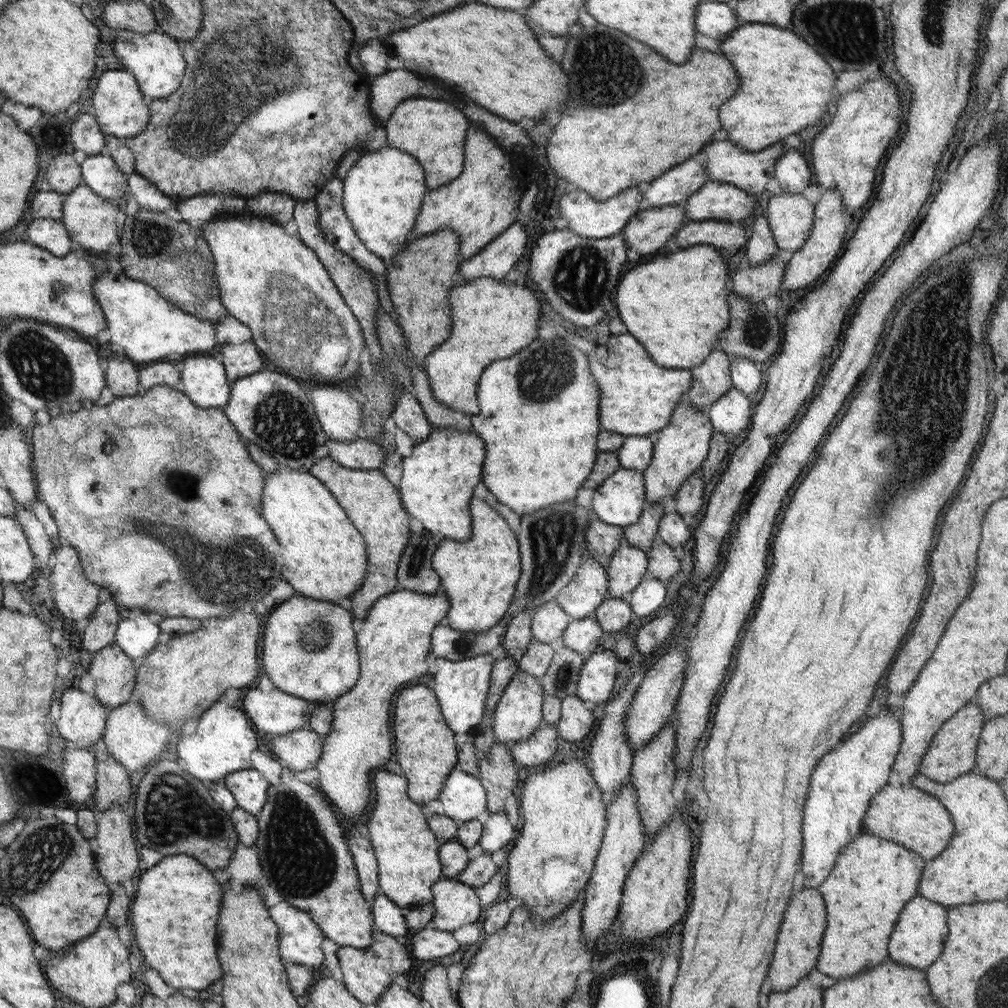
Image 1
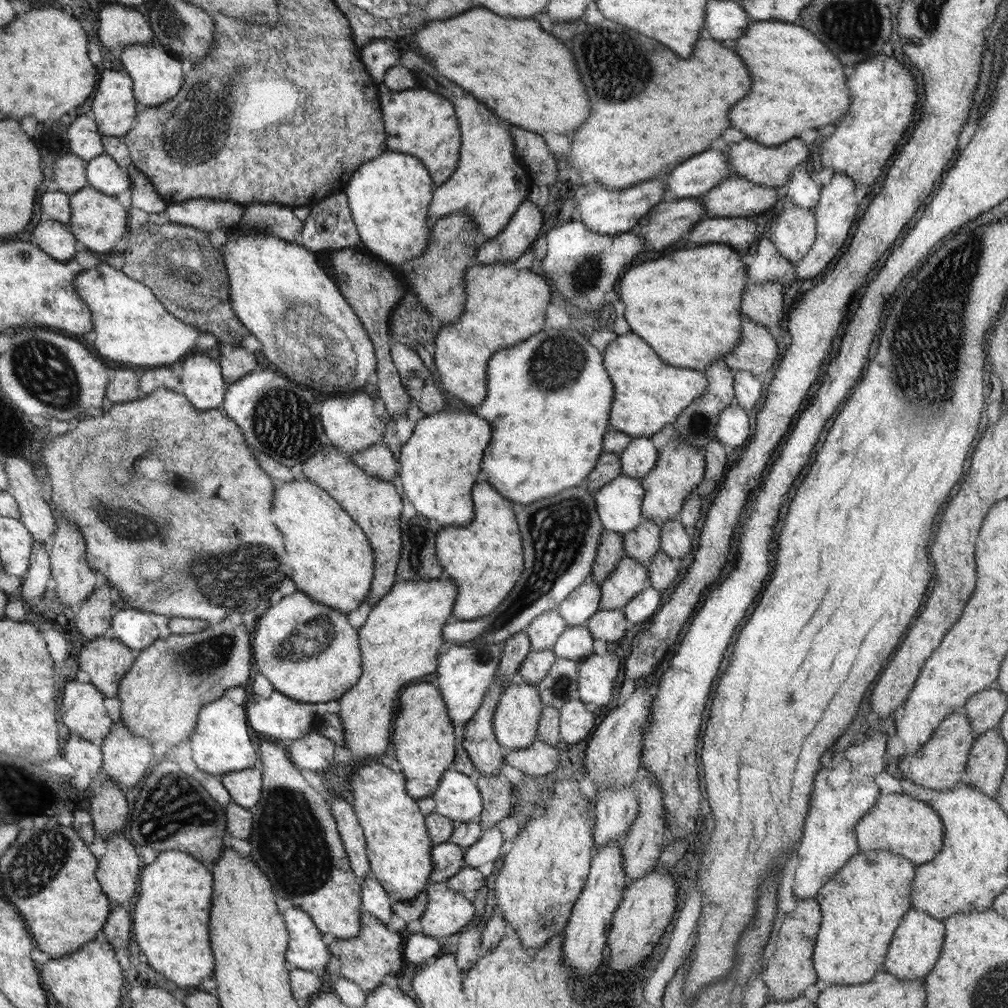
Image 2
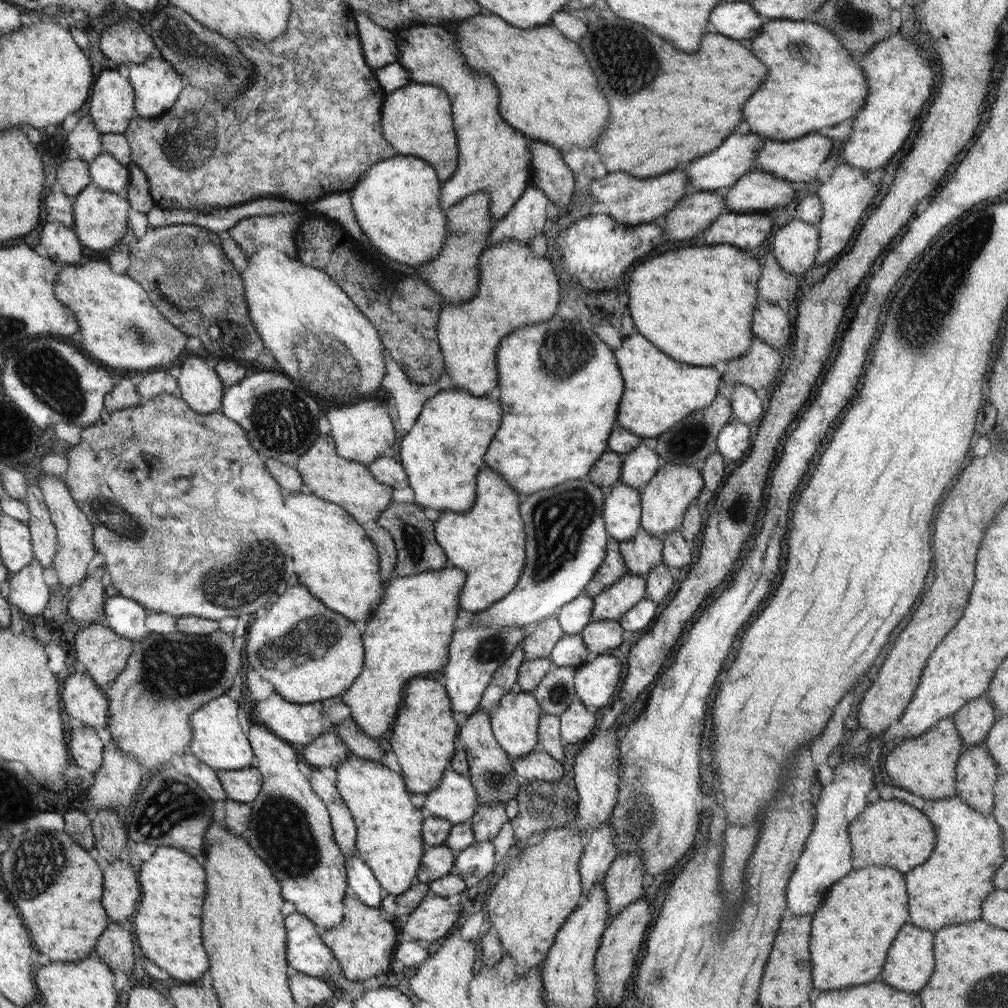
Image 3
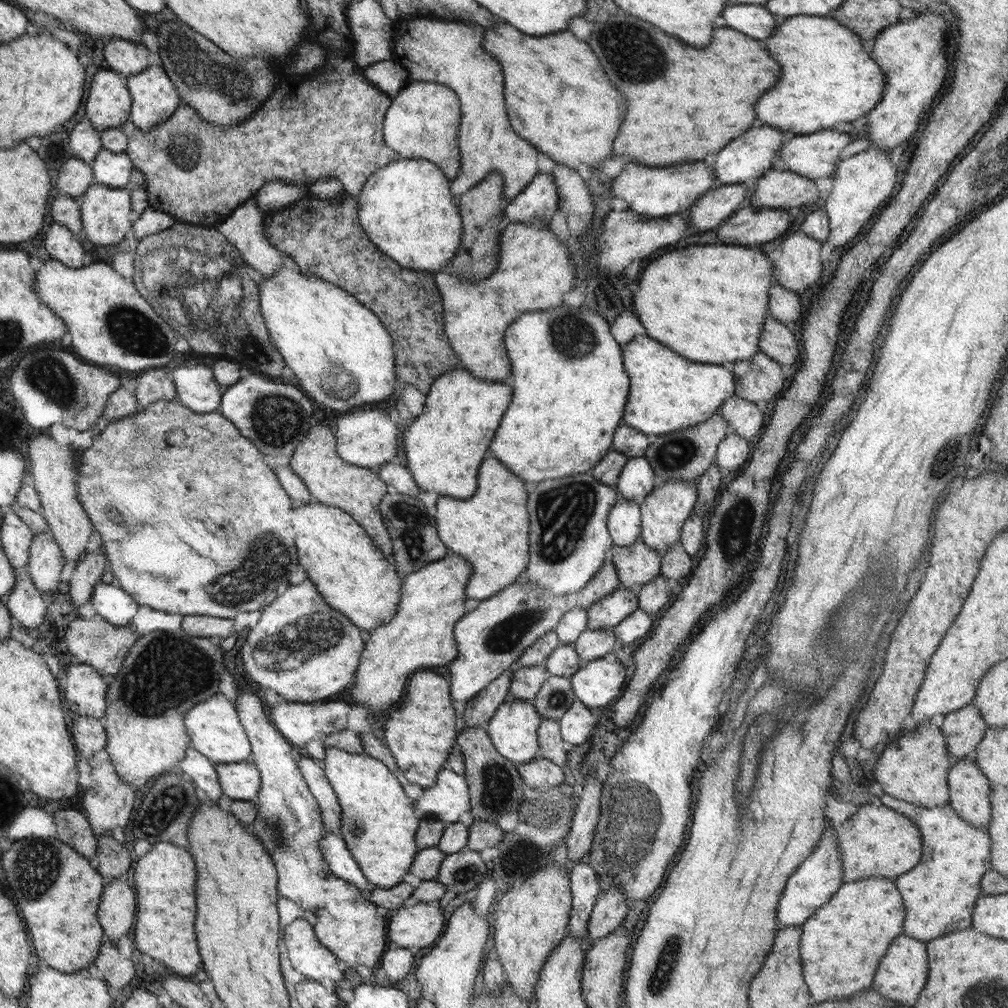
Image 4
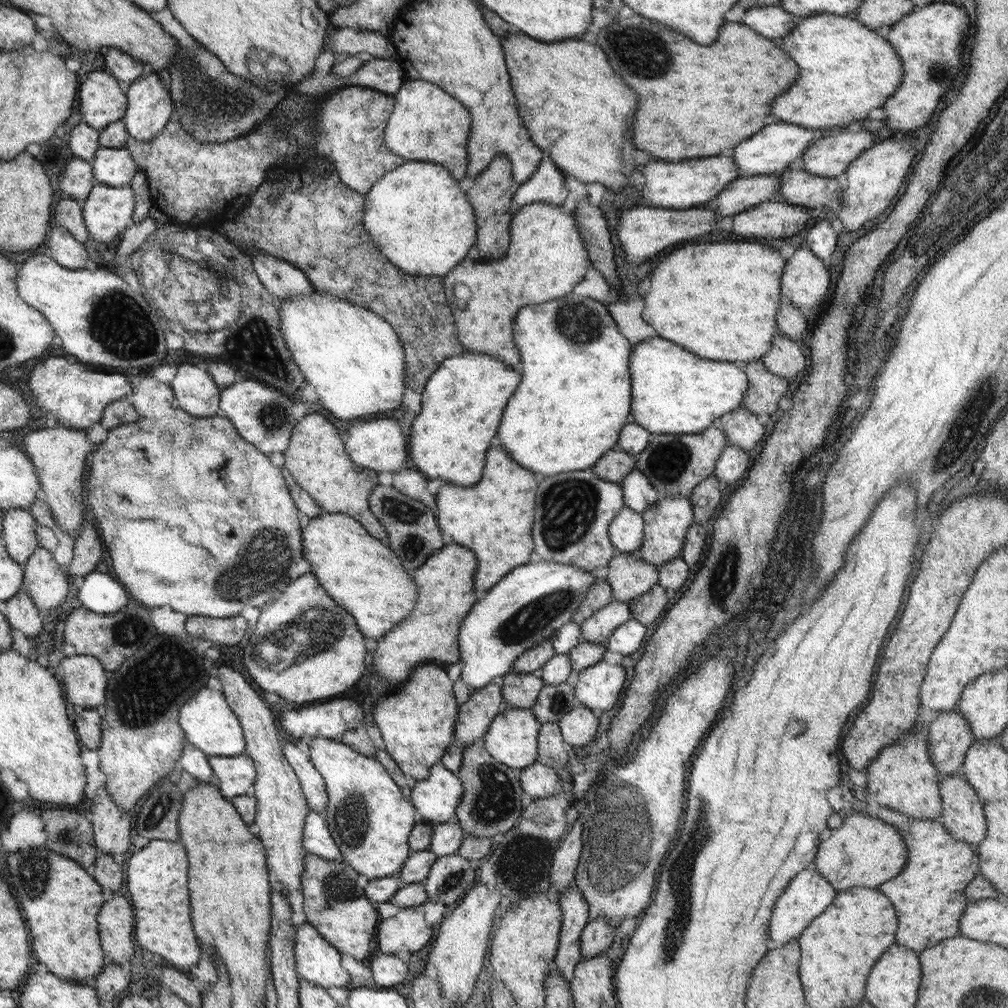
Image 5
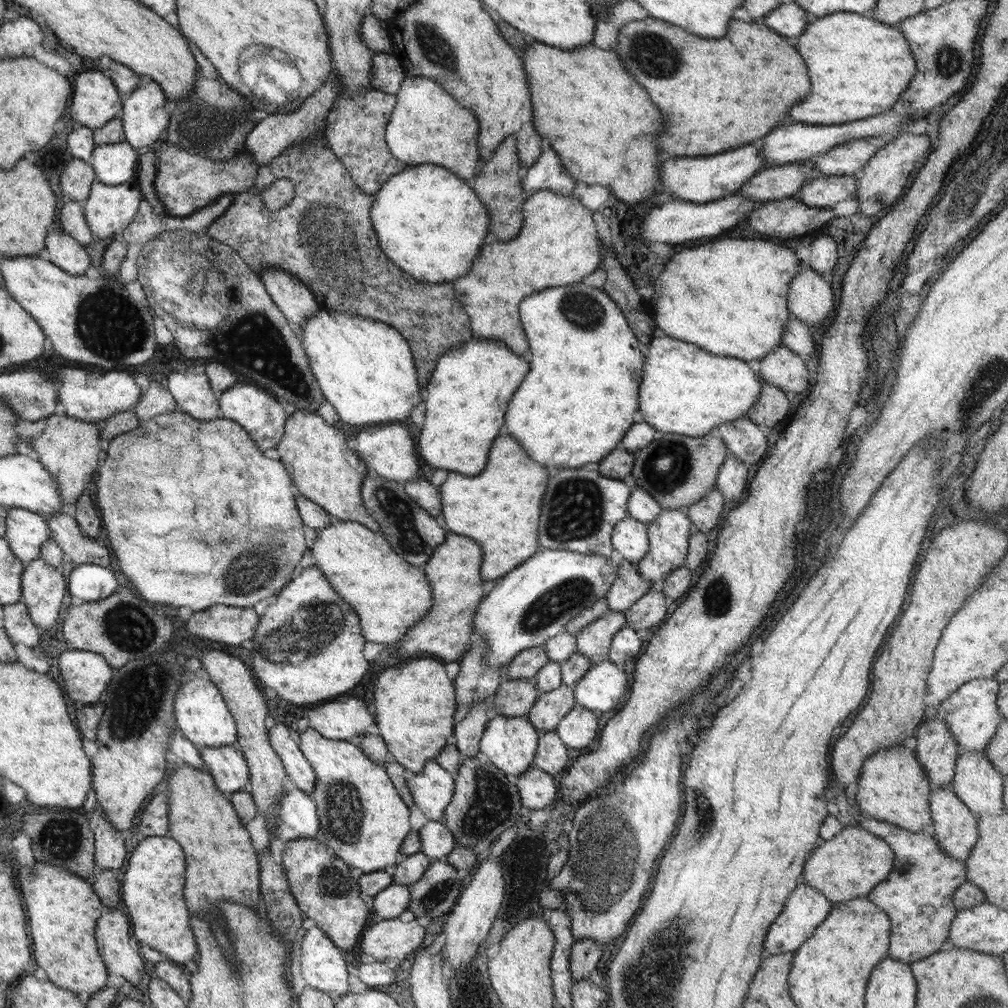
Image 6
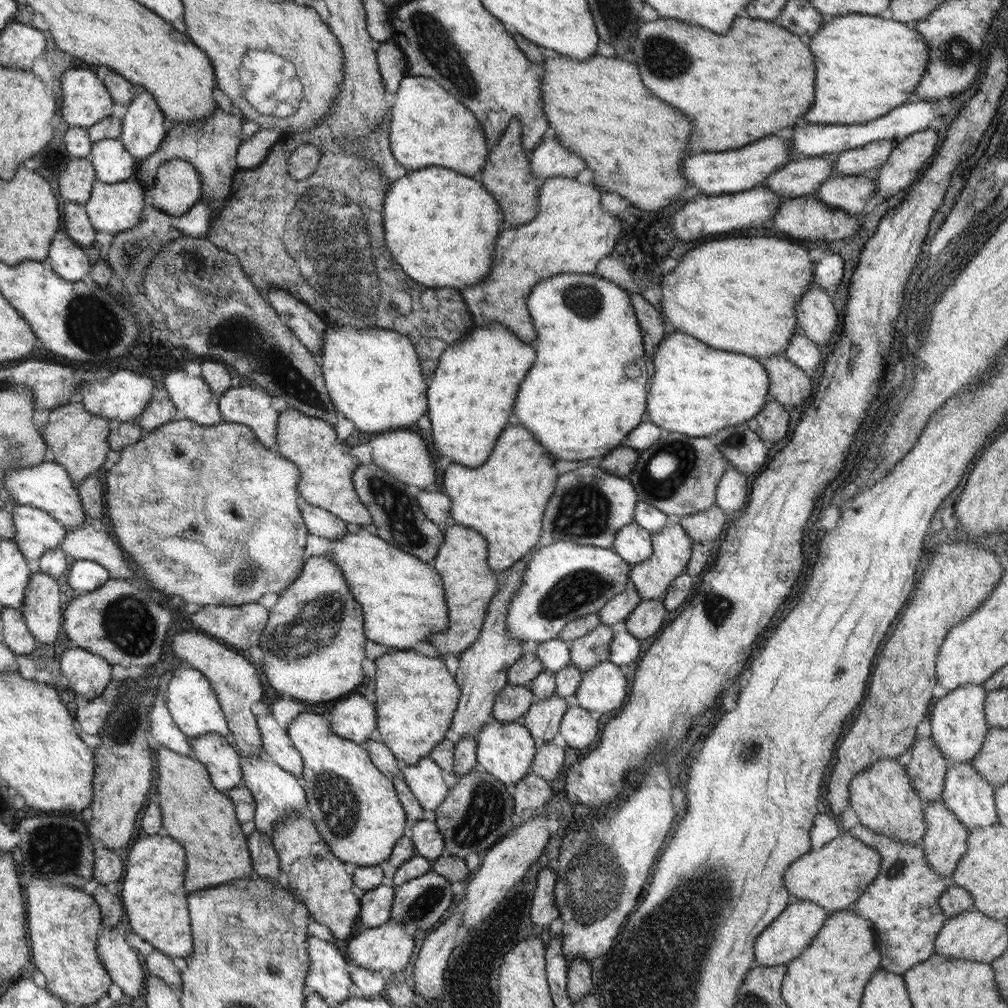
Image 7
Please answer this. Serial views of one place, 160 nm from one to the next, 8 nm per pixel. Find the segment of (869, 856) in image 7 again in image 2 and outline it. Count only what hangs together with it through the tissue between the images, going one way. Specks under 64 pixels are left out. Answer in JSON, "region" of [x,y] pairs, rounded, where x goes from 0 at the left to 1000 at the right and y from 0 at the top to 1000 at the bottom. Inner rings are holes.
{"region":[[[874,788],[867,799],[848,819],[848,828],[851,835],[852,845],[863,845],[864,843],[882,843],[887,847],[896,849],[905,857],[913,858],[923,855],[936,840],[937,818],[935,813],[926,802],[920,800],[914,794],[909,794],[900,788]]]}

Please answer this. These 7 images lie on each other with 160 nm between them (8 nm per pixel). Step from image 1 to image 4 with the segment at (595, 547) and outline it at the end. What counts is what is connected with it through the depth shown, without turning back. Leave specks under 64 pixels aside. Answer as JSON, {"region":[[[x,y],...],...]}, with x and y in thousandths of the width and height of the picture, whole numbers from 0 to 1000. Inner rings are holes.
{"region":[[[602,556],[595,566],[587,573],[587,576],[579,584],[574,585],[571,602],[583,605],[595,594],[611,587],[615,581],[613,566],[611,566],[609,559]]]}

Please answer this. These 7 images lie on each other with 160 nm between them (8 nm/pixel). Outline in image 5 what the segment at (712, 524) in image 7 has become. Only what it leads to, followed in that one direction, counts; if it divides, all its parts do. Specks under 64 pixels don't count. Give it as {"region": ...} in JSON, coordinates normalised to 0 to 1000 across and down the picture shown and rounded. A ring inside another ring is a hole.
{"region":[[[707,469],[691,480],[684,492],[690,519],[699,521],[716,498],[716,480]]]}

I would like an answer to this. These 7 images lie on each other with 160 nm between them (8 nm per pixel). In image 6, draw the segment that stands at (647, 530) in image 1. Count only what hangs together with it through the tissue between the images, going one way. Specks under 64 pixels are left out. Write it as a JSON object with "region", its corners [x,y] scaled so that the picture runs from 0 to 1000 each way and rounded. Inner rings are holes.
{"region":[[[619,555],[611,562],[611,574],[599,592],[606,607],[619,608],[643,586],[648,585],[648,581],[639,576],[626,560],[627,558]]]}

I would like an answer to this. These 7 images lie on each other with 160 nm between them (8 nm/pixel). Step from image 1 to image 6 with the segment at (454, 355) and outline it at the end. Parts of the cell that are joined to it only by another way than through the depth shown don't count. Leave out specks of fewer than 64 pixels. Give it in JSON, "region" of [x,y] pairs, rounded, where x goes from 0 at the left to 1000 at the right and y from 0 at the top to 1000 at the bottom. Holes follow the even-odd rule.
{"region":[[[535,188],[534,190],[528,191],[520,199],[519,204],[519,213],[520,219],[518,219],[517,229],[514,231],[514,234],[511,234],[508,238],[505,239],[494,239],[486,236],[488,240],[480,242],[480,246],[476,248],[476,252],[470,256],[470,264],[468,268],[460,274],[460,276],[454,276],[450,280],[450,288],[452,289],[452,296],[459,302],[462,306],[462,310],[465,312],[466,321],[468,321],[467,328],[469,329],[470,334],[475,336],[484,336],[484,337],[493,337],[498,338],[503,341],[503,344],[506,344],[511,350],[514,350],[514,353],[518,354],[518,357],[522,357],[522,360],[526,360],[526,342],[517,320],[517,313],[515,313],[515,301],[518,300],[523,294],[530,292],[531,290],[536,290],[537,288],[542,288],[542,286],[552,286],[557,284],[562,284],[563,282],[569,282],[578,279],[578,276],[585,274],[595,262],[597,262],[597,253],[596,253],[596,236],[592,231],[591,215],[590,211],[587,210],[584,206],[581,206],[576,198],[573,198],[573,195],[569,193],[559,193],[558,191],[551,191],[545,188]]]}

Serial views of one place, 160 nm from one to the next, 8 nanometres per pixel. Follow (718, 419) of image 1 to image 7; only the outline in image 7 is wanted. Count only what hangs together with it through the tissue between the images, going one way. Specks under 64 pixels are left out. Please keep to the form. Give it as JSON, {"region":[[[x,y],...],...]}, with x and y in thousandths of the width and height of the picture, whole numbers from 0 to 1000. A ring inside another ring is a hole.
{"region":[[[725,460],[713,476],[709,488],[709,500],[719,509],[730,509],[736,506],[742,494],[742,474],[740,470],[732,468]]]}

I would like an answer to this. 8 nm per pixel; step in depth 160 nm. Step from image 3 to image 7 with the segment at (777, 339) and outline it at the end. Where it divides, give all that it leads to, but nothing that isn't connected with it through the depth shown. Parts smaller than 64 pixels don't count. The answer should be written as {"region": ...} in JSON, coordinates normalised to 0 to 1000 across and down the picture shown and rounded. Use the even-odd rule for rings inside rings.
{"region":[[[773,351],[753,357],[763,373],[763,395],[780,406],[792,403],[806,395],[804,371]]]}

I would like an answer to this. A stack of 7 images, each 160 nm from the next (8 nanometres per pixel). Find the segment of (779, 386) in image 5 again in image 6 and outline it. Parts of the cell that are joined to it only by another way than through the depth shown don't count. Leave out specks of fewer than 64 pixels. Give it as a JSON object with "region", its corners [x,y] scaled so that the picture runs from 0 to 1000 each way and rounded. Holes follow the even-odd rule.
{"region":[[[755,377],[756,389],[749,402],[741,409],[741,414],[752,423],[768,425],[774,419],[784,403],[785,392],[774,384]]]}

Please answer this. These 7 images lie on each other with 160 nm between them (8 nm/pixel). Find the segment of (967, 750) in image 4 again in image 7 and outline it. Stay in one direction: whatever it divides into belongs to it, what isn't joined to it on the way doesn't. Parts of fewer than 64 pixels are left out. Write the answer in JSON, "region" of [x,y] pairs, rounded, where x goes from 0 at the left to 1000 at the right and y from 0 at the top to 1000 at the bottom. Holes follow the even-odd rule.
{"region":[[[925,731],[913,732],[905,739],[905,750],[899,758],[903,778],[909,788],[918,796],[934,794],[940,755],[928,740]]]}

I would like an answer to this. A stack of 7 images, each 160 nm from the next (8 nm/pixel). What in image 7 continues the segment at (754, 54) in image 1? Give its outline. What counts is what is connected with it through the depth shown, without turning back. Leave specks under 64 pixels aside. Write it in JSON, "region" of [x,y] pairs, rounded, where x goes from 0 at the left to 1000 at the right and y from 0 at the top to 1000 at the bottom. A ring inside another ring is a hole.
{"region":[[[879,15],[824,17],[804,40],[810,62],[810,97],[800,113],[806,123],[857,123],[901,101],[919,71],[923,49],[914,34]]]}

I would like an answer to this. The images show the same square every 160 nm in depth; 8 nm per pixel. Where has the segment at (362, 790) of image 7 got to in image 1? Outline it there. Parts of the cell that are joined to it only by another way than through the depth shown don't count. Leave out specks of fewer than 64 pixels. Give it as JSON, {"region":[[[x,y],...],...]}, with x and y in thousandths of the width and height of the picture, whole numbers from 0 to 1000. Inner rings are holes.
{"region":[[[377,763],[370,776],[369,802],[361,824],[374,852],[376,885],[402,903],[403,917],[413,925],[428,915],[432,906],[428,879],[438,871],[438,836],[426,822],[417,799],[404,789],[402,770]]]}

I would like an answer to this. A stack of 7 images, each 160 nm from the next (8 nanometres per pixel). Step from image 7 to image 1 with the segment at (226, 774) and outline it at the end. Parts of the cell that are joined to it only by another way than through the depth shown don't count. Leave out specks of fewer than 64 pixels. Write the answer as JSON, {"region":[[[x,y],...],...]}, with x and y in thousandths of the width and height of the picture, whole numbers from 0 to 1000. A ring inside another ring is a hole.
{"region":[[[254,763],[231,766],[221,777],[234,793],[235,800],[254,810],[266,794],[267,774]]]}

